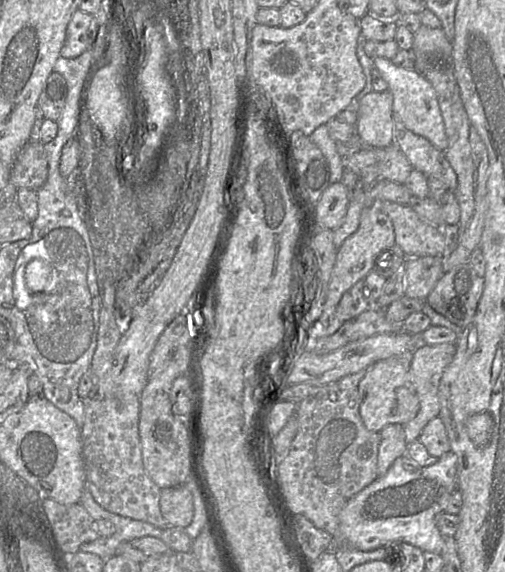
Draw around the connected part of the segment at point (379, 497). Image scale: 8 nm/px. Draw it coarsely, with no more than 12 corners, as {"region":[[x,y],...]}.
{"region":[[407,455],[352,496],[335,548],[408,543],[441,554],[435,524],[457,456]]}

